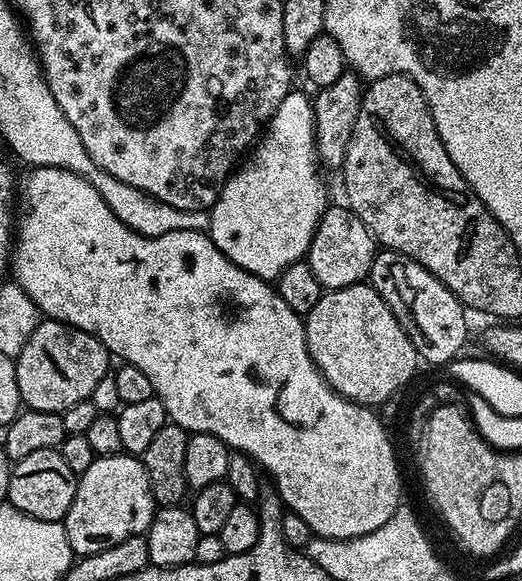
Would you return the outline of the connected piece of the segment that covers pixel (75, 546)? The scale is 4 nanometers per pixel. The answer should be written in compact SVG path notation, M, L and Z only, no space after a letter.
M126 454L98 456L86 472L79 475L74 500L63 518L73 555L83 556L114 548L135 534L147 535L158 503L152 497L150 480L139 457Z

